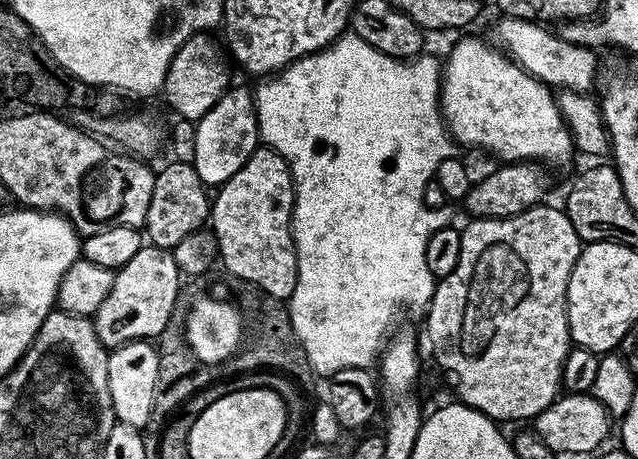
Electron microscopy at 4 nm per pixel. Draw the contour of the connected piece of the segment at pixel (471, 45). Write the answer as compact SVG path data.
M462 38L450 50L440 74L440 109L455 143L475 146L507 162L562 162L575 149L562 120L555 91L526 73L489 41Z

